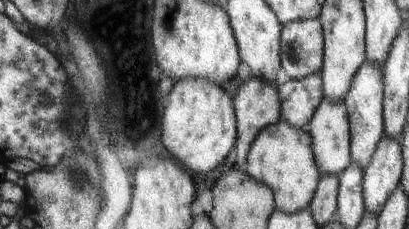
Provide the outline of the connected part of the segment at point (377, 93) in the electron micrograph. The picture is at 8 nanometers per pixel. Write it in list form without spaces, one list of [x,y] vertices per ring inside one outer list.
[[[364,61],[362,68],[354,74],[353,85],[346,94],[344,103],[349,113],[350,134],[352,135],[352,160],[364,170],[370,164],[370,158],[374,156],[374,150],[378,148],[378,142],[385,133],[384,119],[384,79],[383,69],[378,68],[374,62]]]

